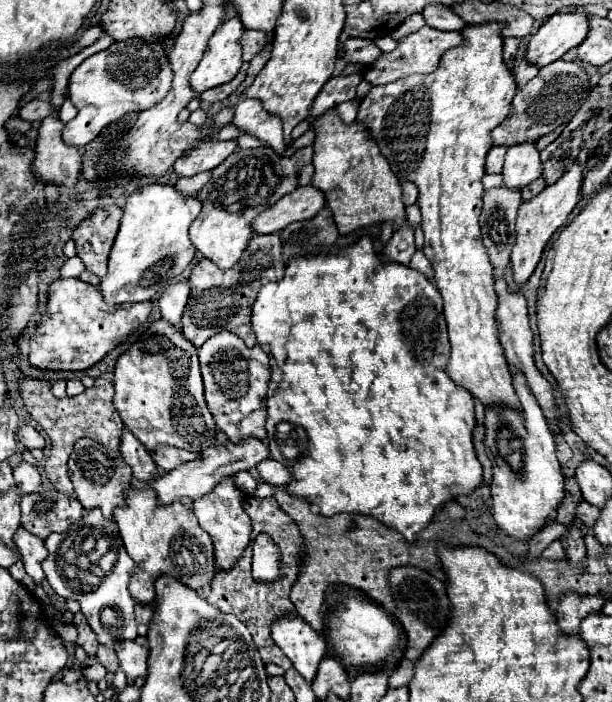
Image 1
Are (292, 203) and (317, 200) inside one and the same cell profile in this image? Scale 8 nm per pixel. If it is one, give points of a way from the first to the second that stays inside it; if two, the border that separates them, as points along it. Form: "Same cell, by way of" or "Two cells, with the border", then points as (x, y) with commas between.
Same cell, by way of (304, 203)

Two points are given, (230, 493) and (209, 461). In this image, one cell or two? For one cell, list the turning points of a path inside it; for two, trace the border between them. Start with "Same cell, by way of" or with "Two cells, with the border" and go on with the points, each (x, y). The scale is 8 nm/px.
Two cells, with the border (193, 500), (199, 499), (200, 497), (203, 497), (204, 495), (211, 492), (222, 479), (226, 477), (233, 477)

